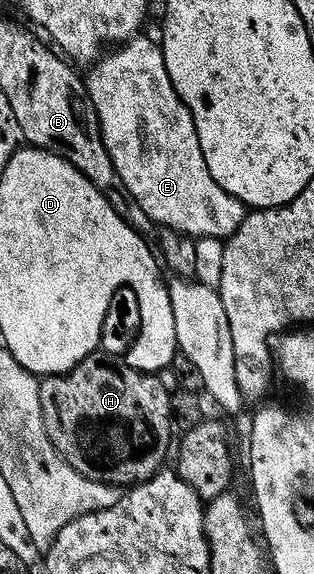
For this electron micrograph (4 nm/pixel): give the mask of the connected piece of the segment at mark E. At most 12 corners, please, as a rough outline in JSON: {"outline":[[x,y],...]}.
{"outline":[[160,44],[84,74],[123,187],[158,226],[230,237],[246,206],[207,171]]}

